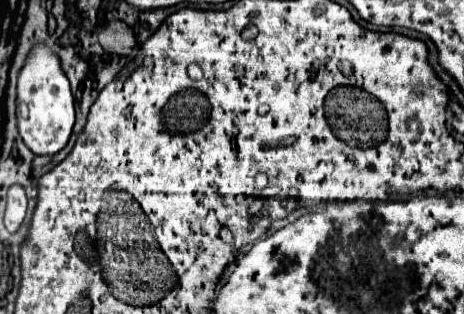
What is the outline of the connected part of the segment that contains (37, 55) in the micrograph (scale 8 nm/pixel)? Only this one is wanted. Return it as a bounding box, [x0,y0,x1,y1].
[17,45,75,155]

